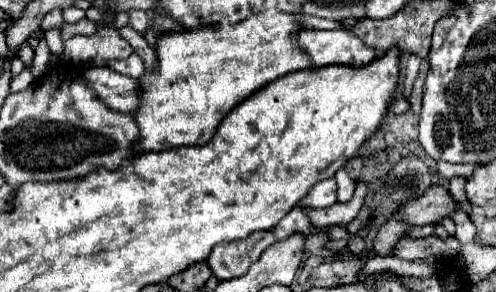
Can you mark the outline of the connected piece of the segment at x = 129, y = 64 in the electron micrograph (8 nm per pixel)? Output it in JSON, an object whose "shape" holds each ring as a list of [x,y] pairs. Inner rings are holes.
{"shape":[[[132,54],[128,56],[126,60],[114,60],[112,64],[106,64],[108,68],[120,72],[120,74],[126,74],[126,76],[134,76],[134,78],[140,78],[144,74],[144,64],[140,60],[138,54]]]}

